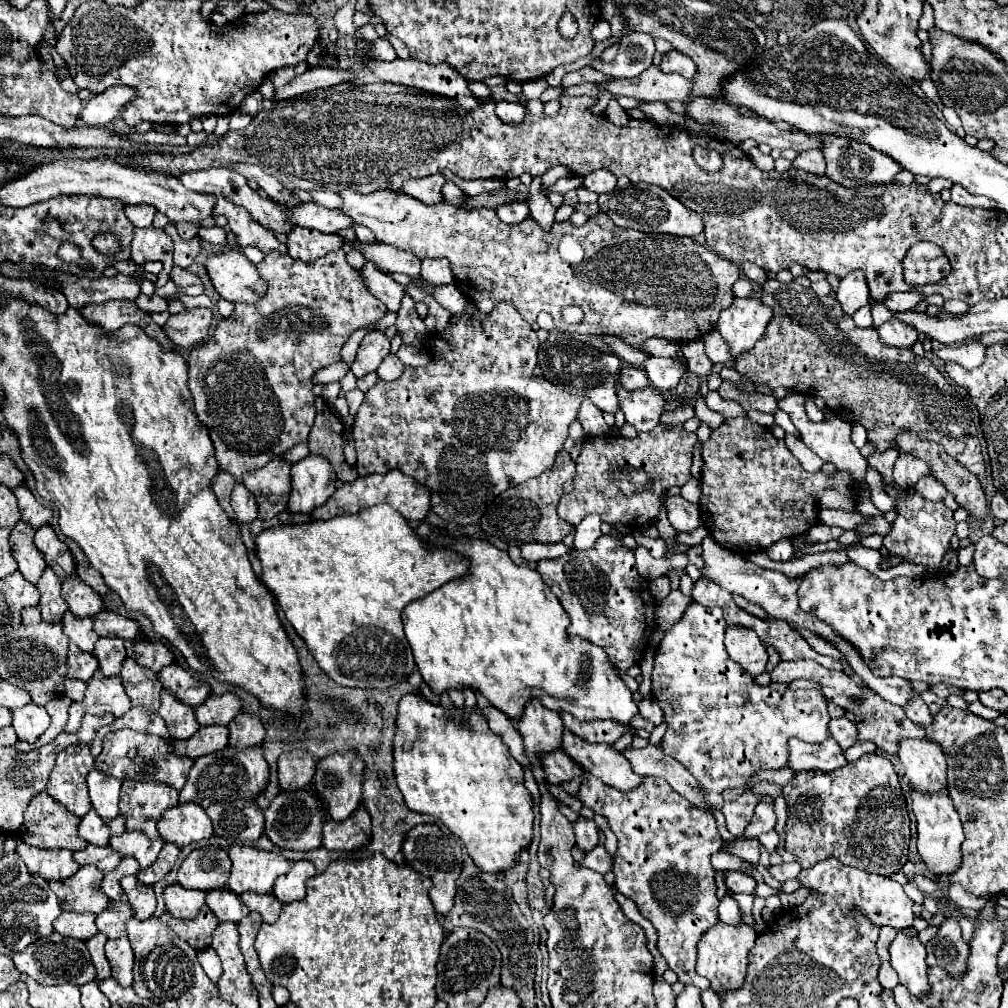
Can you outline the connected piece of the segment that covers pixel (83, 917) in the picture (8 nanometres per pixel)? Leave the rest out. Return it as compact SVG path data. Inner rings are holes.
M60 913L54 921L54 931L64 937L74 937L80 941L88 941L92 935L98 933L92 913Z

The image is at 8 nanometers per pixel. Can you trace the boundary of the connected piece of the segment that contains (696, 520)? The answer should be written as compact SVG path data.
M670 497L666 503L668 503L670 525L678 533L688 533L688 531L694 531L698 525L702 525L698 505L692 505L692 503L684 501L682 497Z

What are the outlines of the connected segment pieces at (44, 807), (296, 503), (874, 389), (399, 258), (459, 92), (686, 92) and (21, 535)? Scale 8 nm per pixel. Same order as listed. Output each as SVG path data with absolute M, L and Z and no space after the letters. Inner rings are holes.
M46 791L38 793L26 813L24 813L24 823L22 827L18 829L18 837L28 843L28 845L34 845L34 847L42 847L42 849L68 849L68 851L80 851L84 849L88 843L78 835L78 823L80 819L76 815L72 815L64 805L60 805L56 799L52 799Z
M308 455L292 465L292 493L288 501L288 509L296 513L310 513L314 507L324 505L330 495L336 491L336 473L332 463L320 455Z
M766 279L762 285L762 303L774 309L774 317L754 349L748 353L740 353L740 359L736 359L734 365L736 371L748 375L752 381L766 383L772 389L786 387L806 397L826 399L826 405L834 415L866 427L868 443L874 445L872 453L898 449L896 437L902 431L914 431L920 439L942 445L974 475L982 475L986 471L976 429L978 411L968 397L968 391L956 385L948 375L940 373L930 359L914 355L912 349L892 349L890 345L880 343L876 329L856 327L852 317L840 309L840 303L834 297L820 297L810 287L806 289L794 281L780 283L778 279Z
M356 239L350 245L356 251L360 251L366 259L372 259L376 265L384 267L384 271L390 271L390 273L406 273L416 283L420 283L422 287L430 289L430 285L420 279L420 259L414 253L408 253L408 251L402 251L402 249L392 249L392 245L382 243L382 241L372 243L372 245L364 245L364 243L360 243Z
M394 59L392 63L386 61L368 61L368 69L380 77L380 81L388 81L388 83L396 83L396 85L408 85L408 87L418 87L424 89L428 93L438 93L438 95L446 95L456 99L464 109L476 109L476 105L482 105L478 97L474 97L474 93L468 87L468 81L464 81L464 77L460 77L460 73L456 73L456 69L452 69L450 65L428 65L426 61L416 61L416 59Z
M652 65L644 73L632 79L614 79L610 83L600 83L602 89L614 93L614 95L628 95L642 101L686 101L692 93L692 81L686 77L664 75L660 67Z
M18 521L16 527L10 533L10 547L12 547L12 557L18 561L18 571L30 581L36 583L44 569L46 569L46 561L44 557L38 553L36 545L34 545L34 529L24 523Z

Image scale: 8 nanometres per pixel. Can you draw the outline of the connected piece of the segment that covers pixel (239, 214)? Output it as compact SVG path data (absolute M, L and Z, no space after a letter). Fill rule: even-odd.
M216 197L216 205L212 211L212 217L220 217L224 215L228 221L230 231L238 237L238 245L246 247L246 245L256 245L262 253L268 253L272 249L276 251L286 251L286 245L282 245L268 229L264 229L258 221L254 221L244 209L240 209L238 205L232 205L232 201L224 199L224 197Z

